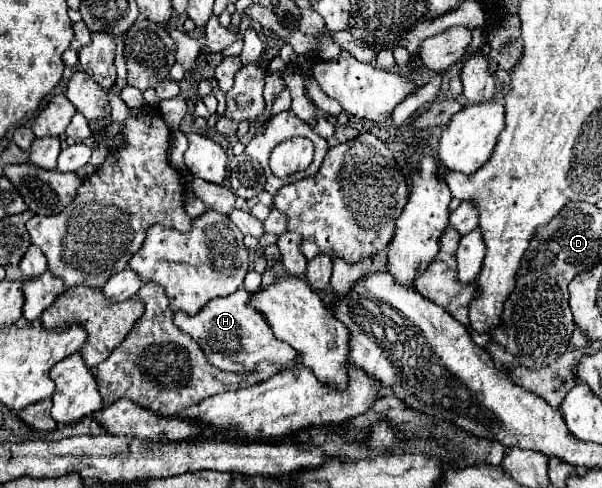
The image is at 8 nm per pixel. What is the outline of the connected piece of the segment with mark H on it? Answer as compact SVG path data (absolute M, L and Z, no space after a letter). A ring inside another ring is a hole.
M237 289L233 295L217 297L209 301L197 315L187 315L185 311L177 311L173 317L173 323L187 335L193 337L193 341L199 343L209 363L223 371L253 371L253 367L259 361L275 361L283 369L297 367L295 357L297 351L275 339L269 323L265 323L265 317L247 305L249 293L245 289Z

